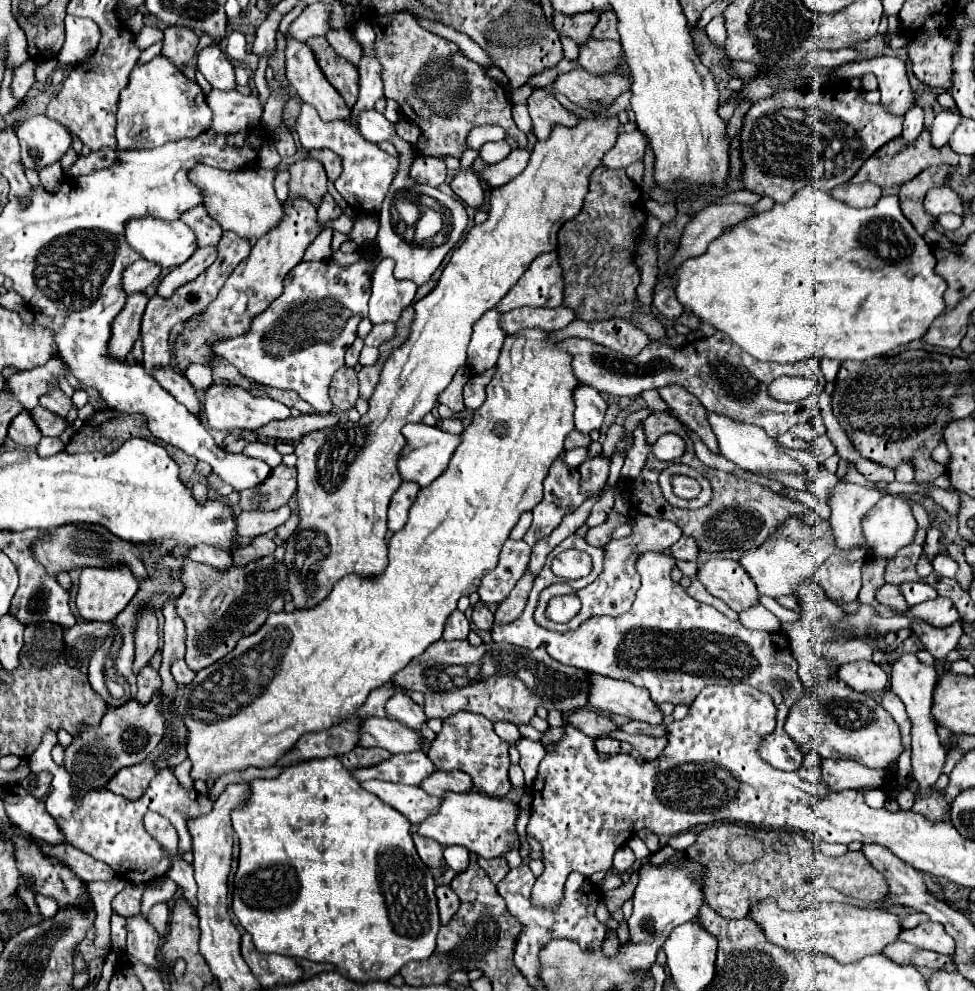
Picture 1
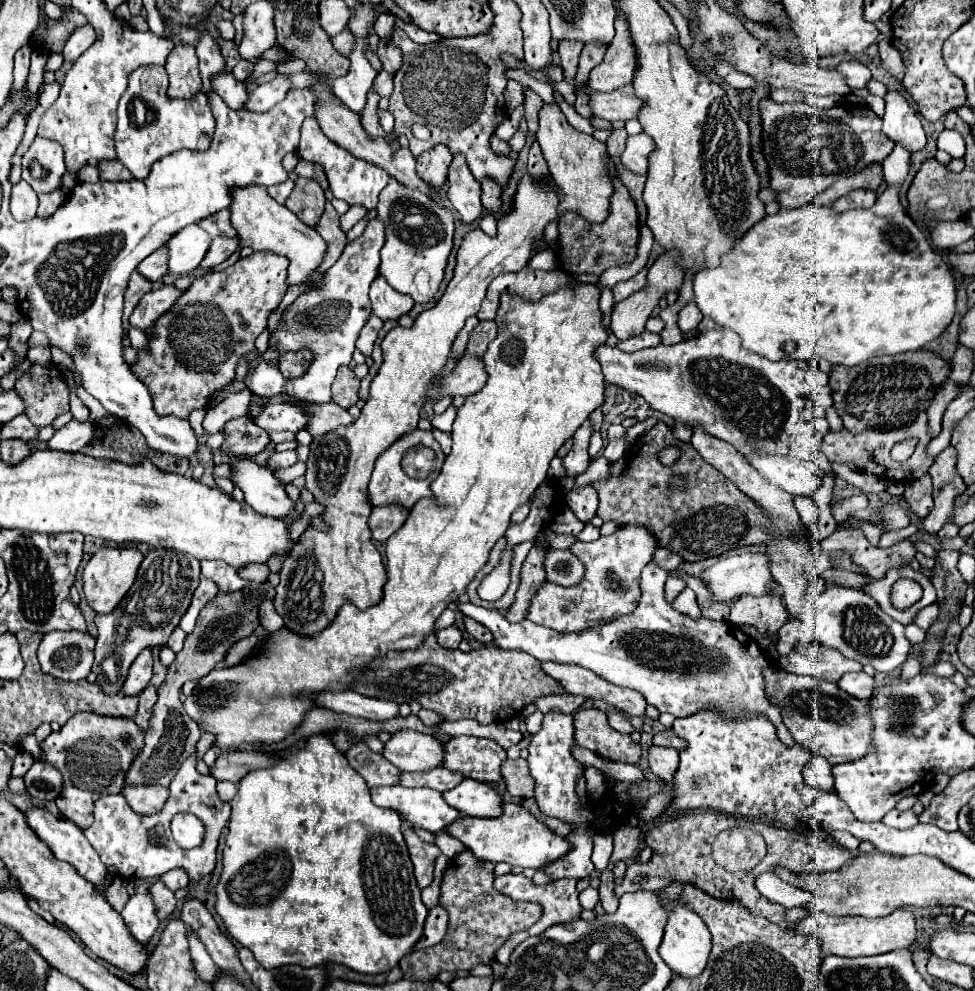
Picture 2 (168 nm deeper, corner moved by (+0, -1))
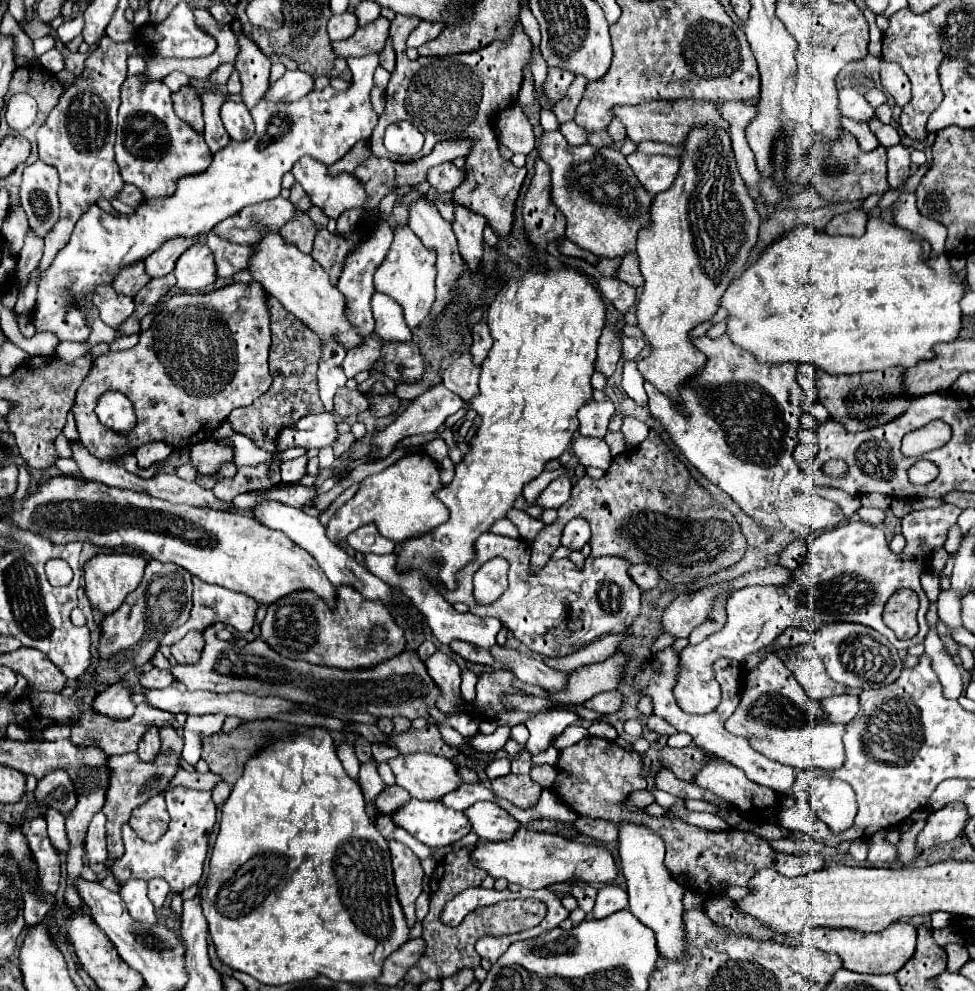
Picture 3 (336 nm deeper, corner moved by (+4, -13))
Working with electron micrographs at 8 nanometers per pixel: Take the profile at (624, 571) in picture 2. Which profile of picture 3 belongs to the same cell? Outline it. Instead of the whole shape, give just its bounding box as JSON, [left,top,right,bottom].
[444,533,640,657]

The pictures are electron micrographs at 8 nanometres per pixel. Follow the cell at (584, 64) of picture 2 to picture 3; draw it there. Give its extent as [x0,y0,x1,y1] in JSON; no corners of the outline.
[554,77,588,123]

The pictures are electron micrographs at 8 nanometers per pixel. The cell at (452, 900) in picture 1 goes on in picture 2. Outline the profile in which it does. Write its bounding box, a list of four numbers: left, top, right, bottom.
[414,905,448,949]

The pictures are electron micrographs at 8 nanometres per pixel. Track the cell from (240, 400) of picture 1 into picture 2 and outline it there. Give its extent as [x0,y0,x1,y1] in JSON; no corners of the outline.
[252,403,310,435]

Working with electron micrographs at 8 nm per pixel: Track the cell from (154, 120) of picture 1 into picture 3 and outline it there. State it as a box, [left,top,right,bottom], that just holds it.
[116,59,212,199]

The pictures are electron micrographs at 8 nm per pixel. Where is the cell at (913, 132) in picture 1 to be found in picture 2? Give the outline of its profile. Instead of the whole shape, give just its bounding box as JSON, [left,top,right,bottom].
[694,145,956,367]

